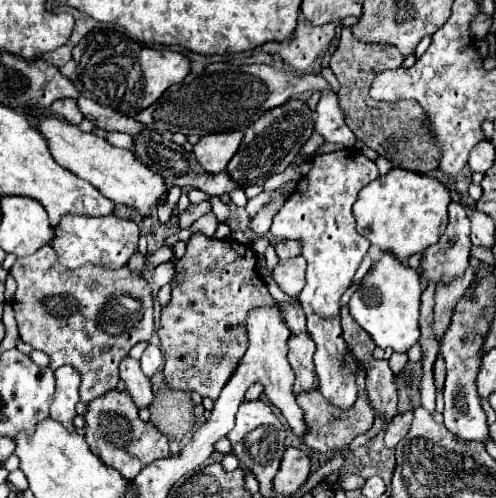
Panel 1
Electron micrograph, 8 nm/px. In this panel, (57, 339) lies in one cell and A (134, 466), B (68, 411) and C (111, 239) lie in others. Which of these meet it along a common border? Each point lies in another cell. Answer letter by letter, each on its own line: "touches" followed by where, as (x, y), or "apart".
A: touches (100, 395)
B: touches (77, 371)
C: touches (83, 264)

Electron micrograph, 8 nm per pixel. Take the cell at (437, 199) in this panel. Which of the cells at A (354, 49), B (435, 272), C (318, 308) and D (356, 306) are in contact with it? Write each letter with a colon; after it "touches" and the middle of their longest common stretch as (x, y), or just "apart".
A: touches (410, 170)
B: touches (443, 232)
C: touches (353, 212)
D: touches (395, 257)

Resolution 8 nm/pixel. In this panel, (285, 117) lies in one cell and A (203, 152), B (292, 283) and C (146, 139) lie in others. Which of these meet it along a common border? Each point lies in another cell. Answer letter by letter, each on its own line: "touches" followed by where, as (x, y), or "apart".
A: touches (236, 151)
B: apart
C: touches (234, 178)

